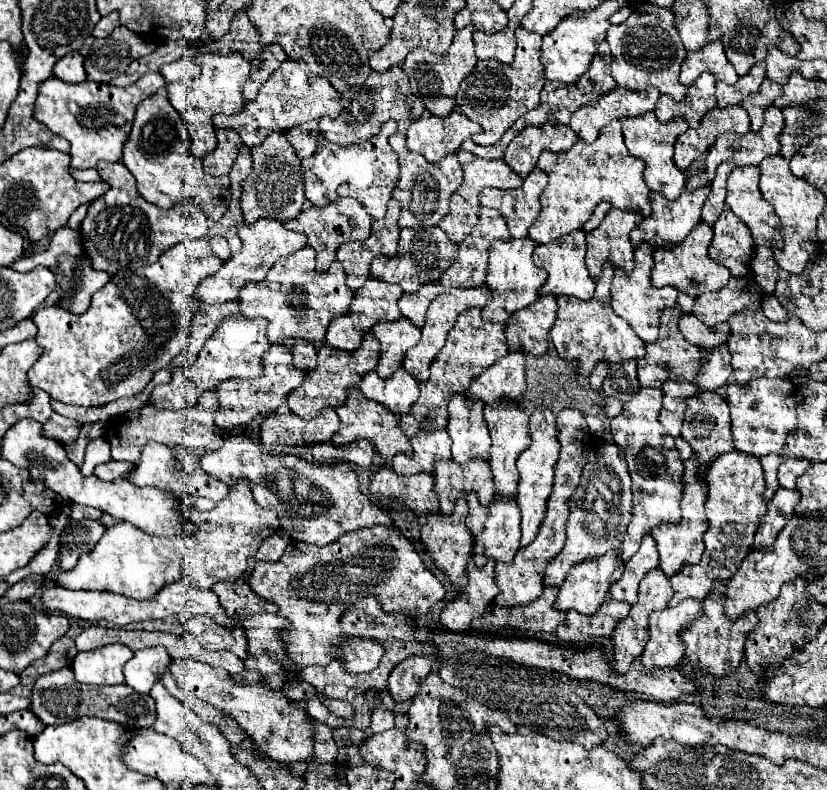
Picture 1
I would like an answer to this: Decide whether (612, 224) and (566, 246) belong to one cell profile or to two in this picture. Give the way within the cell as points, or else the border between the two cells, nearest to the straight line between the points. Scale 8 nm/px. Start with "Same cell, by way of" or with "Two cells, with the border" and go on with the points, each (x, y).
Two cells, with the border (586, 234), (587, 248), (585, 261), (588, 272), (591, 274), (591, 279), (595, 282)

